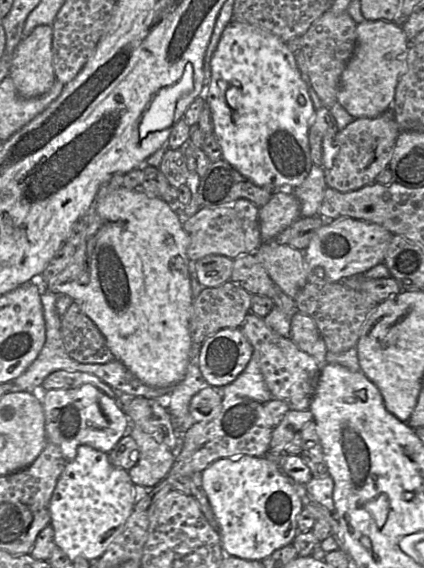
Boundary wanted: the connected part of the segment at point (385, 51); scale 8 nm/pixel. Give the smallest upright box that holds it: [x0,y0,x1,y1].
[337,20,408,118]

